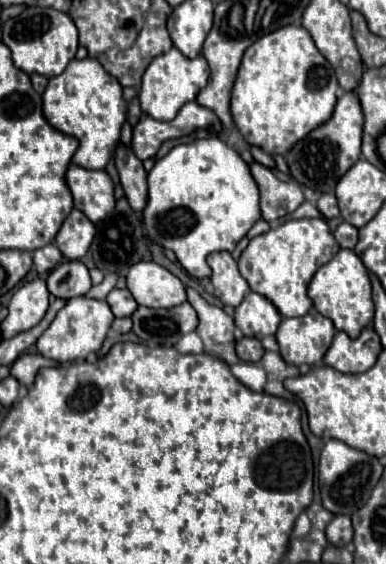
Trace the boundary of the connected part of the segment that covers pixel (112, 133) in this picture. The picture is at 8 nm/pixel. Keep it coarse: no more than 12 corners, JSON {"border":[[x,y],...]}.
{"border":[[72,59],[42,95],[78,139],[72,163],[104,169],[126,119],[122,85]]}

